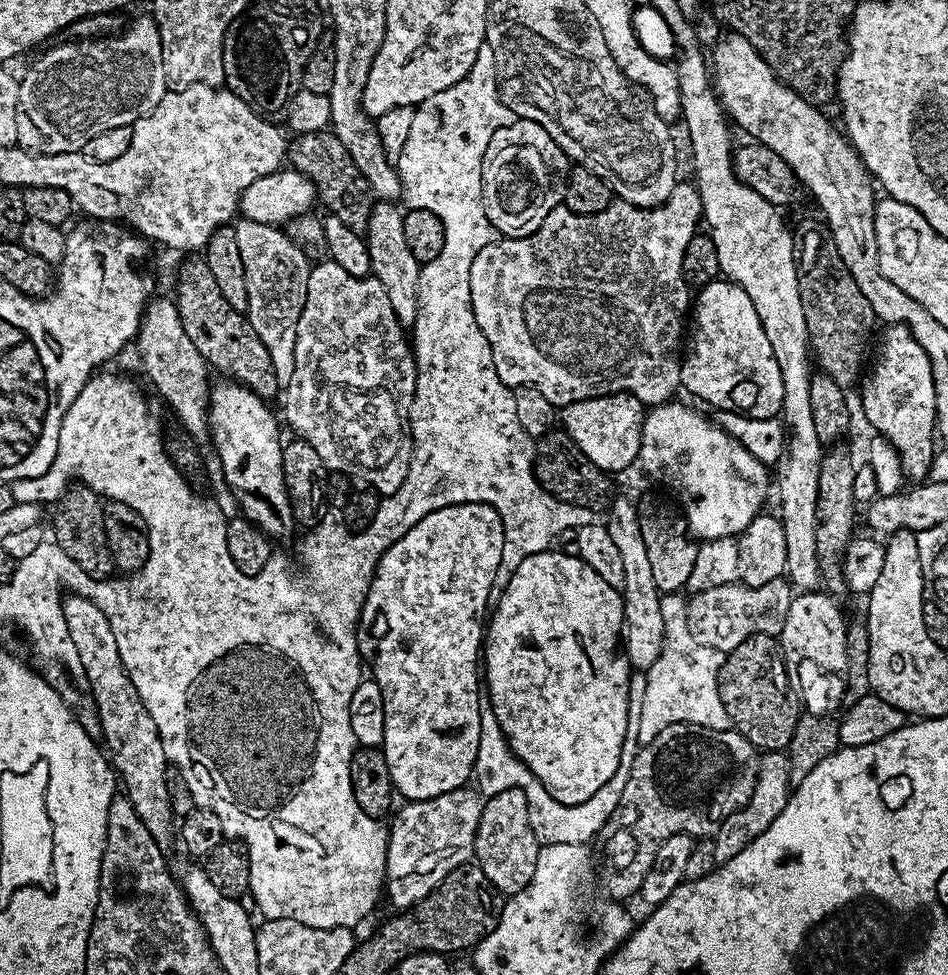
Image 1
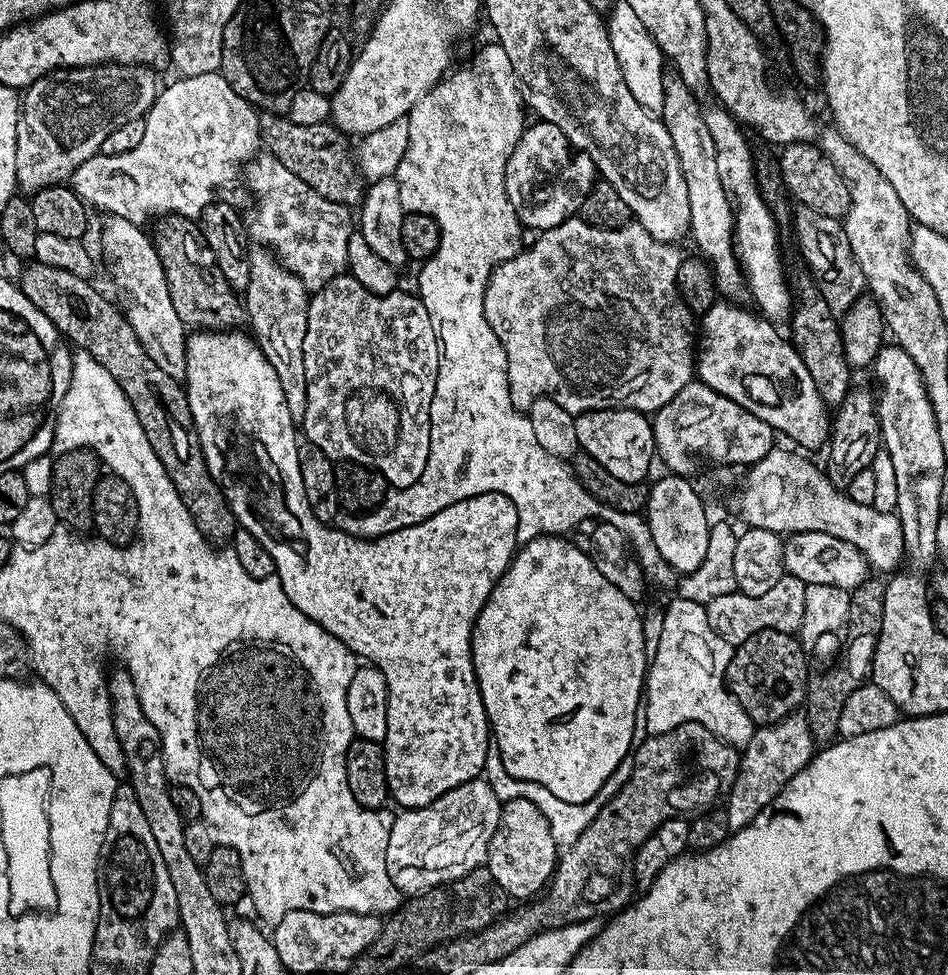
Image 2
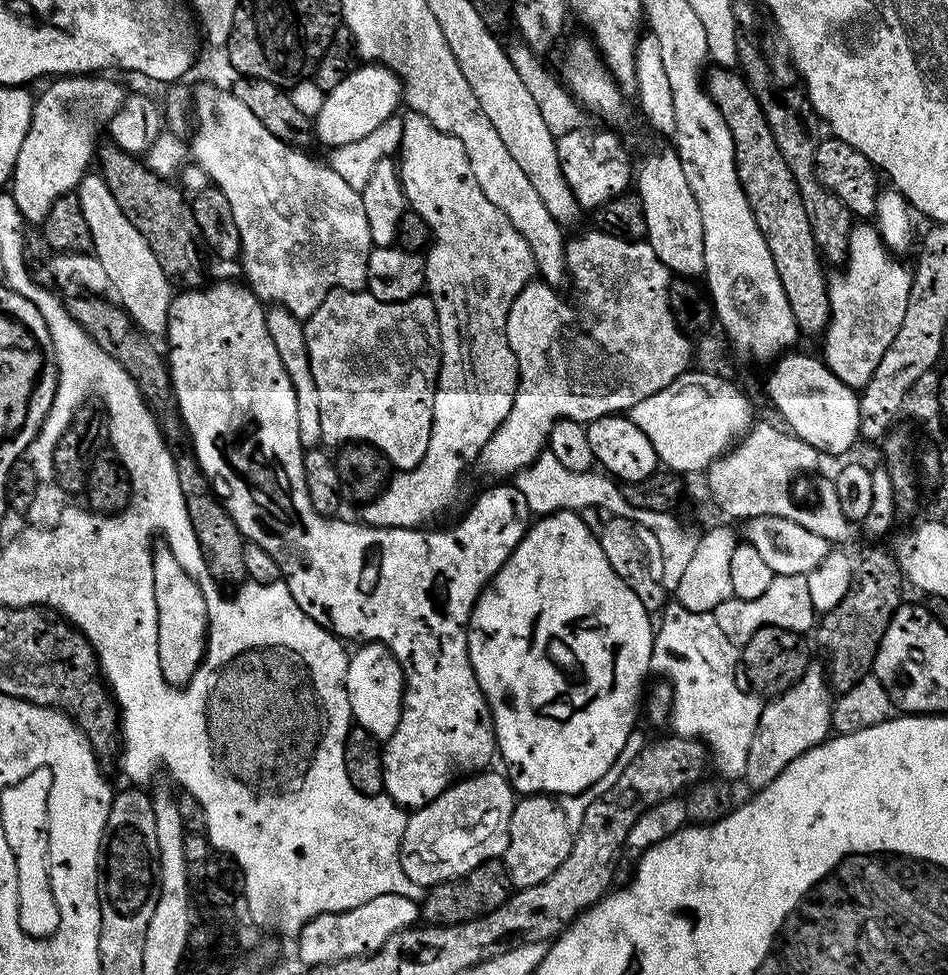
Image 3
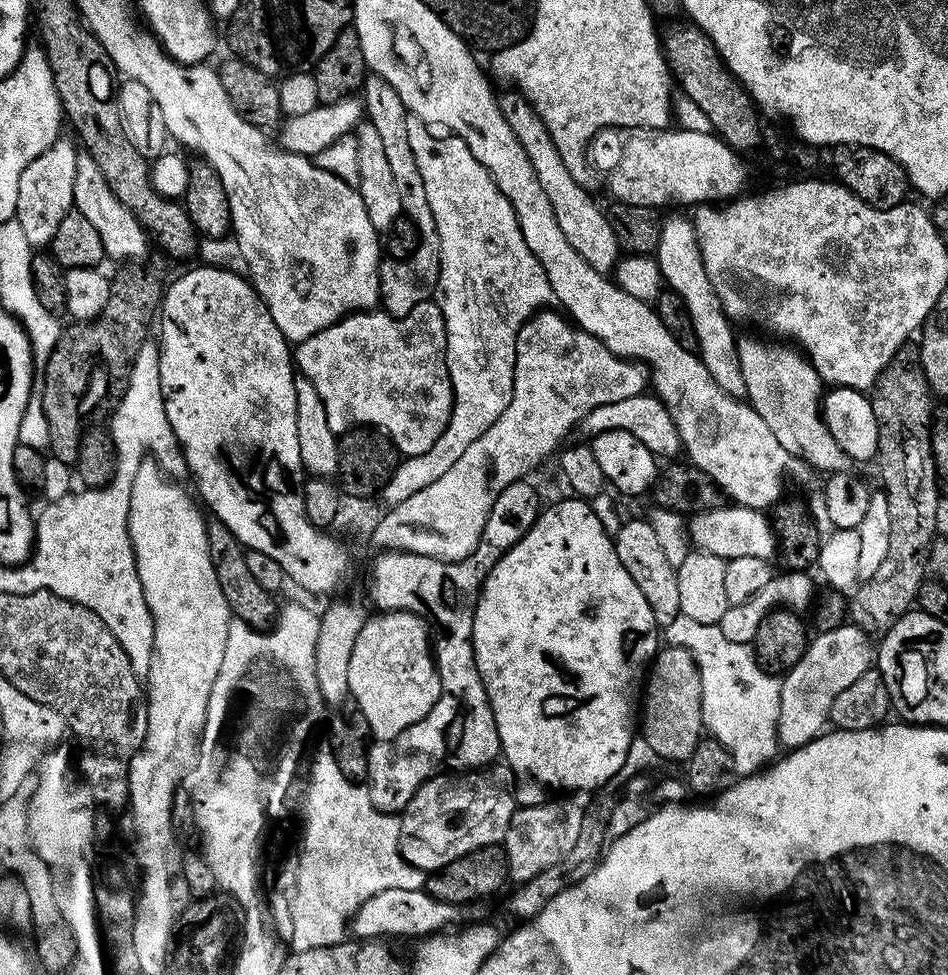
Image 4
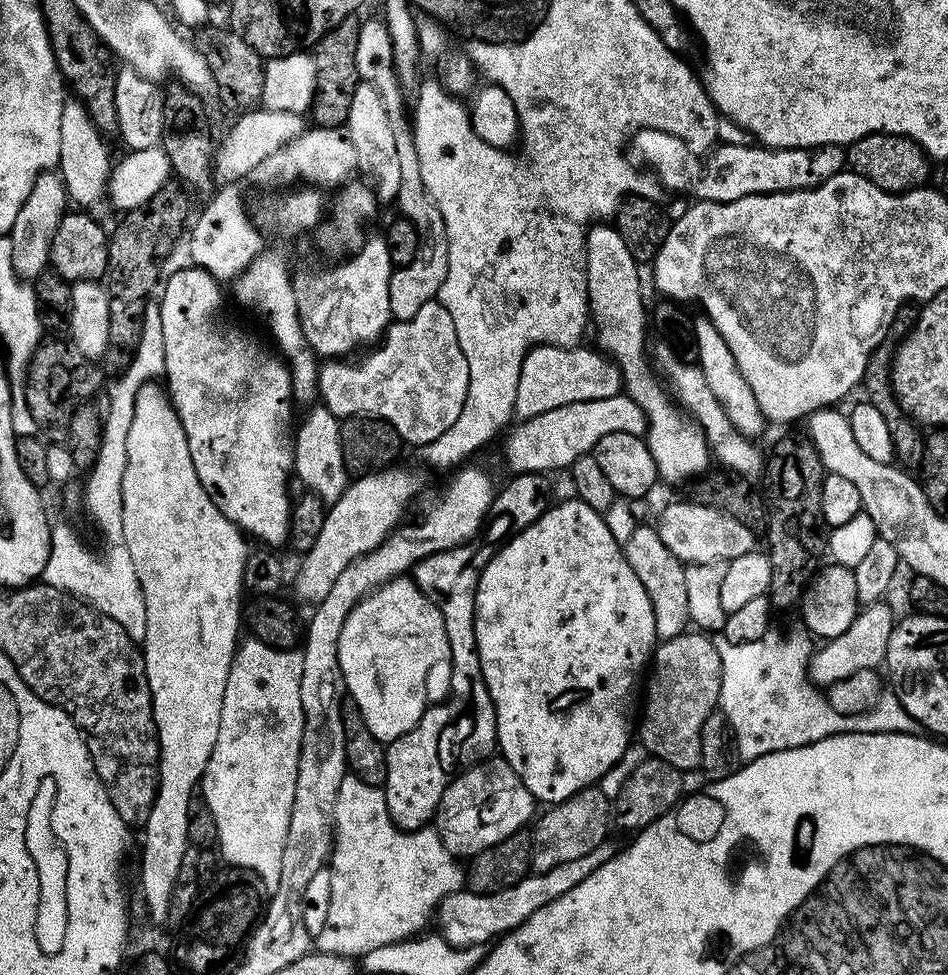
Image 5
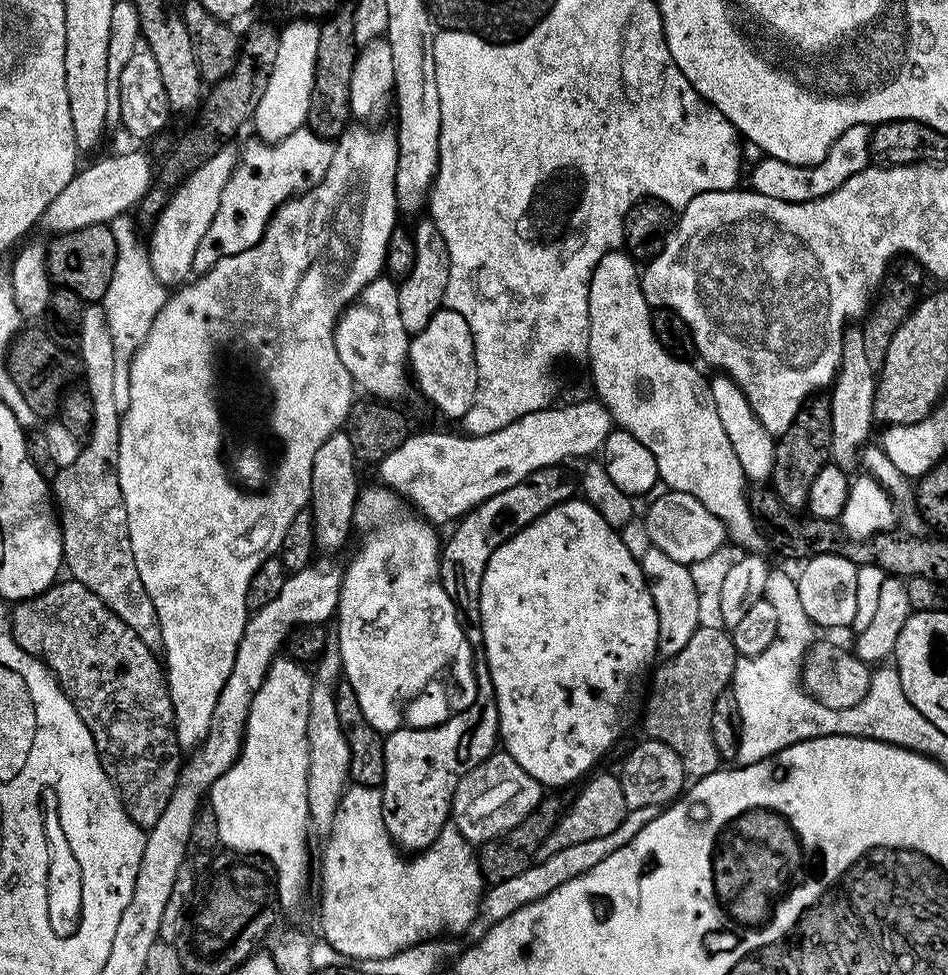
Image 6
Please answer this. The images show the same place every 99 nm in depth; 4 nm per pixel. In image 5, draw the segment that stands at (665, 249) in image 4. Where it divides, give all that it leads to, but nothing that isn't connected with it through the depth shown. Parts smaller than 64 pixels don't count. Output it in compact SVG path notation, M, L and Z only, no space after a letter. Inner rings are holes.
M700 314L697 317L697 320L696 317L694 320L694 360L702 370L702 378L706 378L706 386L710 386L714 398L718 398L722 410L726 410L726 418L730 418L732 425L744 436L757 438L756 436L763 434L766 427L764 415L758 406L758 398L754 398L742 370L738 370L738 362L734 362L734 354L730 354L730 346L726 346L722 334L718 334L707 316Z

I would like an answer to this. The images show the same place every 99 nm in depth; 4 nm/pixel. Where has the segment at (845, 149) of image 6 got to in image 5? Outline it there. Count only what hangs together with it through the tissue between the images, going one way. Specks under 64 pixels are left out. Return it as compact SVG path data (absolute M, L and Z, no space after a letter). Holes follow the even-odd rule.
M643 128L635 133L634 144L635 140L641 158L653 168L651 171L655 179L665 189L689 192L696 200L734 202L754 194L778 194L817 188L826 182L826 178L846 168L846 152L838 144L826 144L822 148L751 148L748 142L724 142L724 145L721 143L707 153L709 156L705 164L699 164L694 157L683 152L685 149L675 136L665 132Z

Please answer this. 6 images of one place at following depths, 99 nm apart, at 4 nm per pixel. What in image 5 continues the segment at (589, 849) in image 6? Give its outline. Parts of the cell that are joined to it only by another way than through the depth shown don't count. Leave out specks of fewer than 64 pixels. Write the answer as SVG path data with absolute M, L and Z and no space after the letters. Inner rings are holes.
M605 840L597 848L590 850L590 854L582 854L582 858L562 862L545 872L532 872L523 876L518 882L514 882L514 886L506 886L506 890L498 890L494 894L478 894L471 890L449 893L445 900L440 901L434 913L438 930L447 933L448 939L456 940L456 944L462 943L463 938L469 935L476 940L495 941L504 933L522 926L522 922L526 922L526 918L530 918L534 910L542 910L542 906L554 902L554 898L562 898L566 890L574 890L574 886L590 878L590 874L594 874L598 866L610 862L610 858L614 858L618 851L618 844L614 840Z

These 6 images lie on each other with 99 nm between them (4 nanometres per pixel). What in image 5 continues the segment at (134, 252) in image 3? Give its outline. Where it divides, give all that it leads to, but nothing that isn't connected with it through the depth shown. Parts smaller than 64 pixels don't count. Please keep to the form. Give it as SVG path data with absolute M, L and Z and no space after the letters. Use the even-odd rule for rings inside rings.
M79 98L69 99L67 103L65 103L64 109L62 110L62 150L60 151L60 163L58 165L58 175L60 179L63 180L64 182L64 188L66 189L66 191L68 191L69 201L76 203L77 200L77 202L80 203L77 205L88 206L84 204L96 204L99 202L100 199L102 200L105 199L108 190L108 179L113 170L114 160L113 158L111 159L110 157L108 157L108 150L104 146L104 140L105 137L102 135L102 133L100 133L100 131L98 130L98 126L96 125L95 122L92 121L92 119L90 118L90 114L85 110L84 103L82 103L82 101L79 100Z

